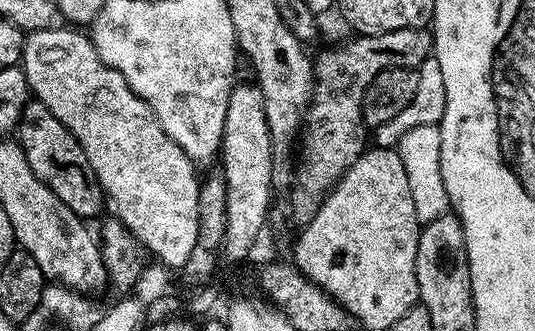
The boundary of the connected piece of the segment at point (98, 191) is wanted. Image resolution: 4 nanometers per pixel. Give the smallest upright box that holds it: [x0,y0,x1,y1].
[18,101,106,221]

